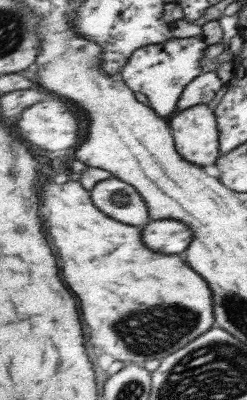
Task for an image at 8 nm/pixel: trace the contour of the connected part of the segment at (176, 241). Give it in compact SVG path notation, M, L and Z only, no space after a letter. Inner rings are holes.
M156 220L144 228L146 246L162 254L184 252L194 238L194 231L178 220Z

